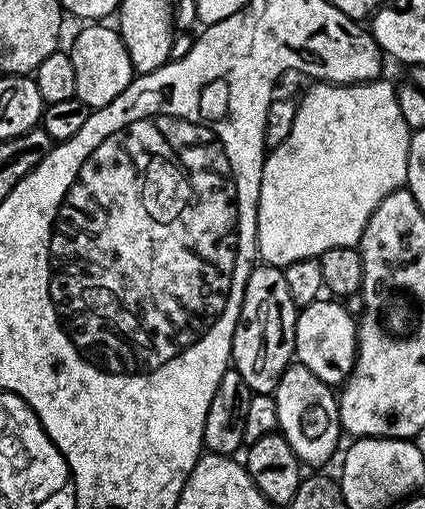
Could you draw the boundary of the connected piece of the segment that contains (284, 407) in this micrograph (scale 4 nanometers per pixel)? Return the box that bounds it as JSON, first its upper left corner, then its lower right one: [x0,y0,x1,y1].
[273,363,343,466]

